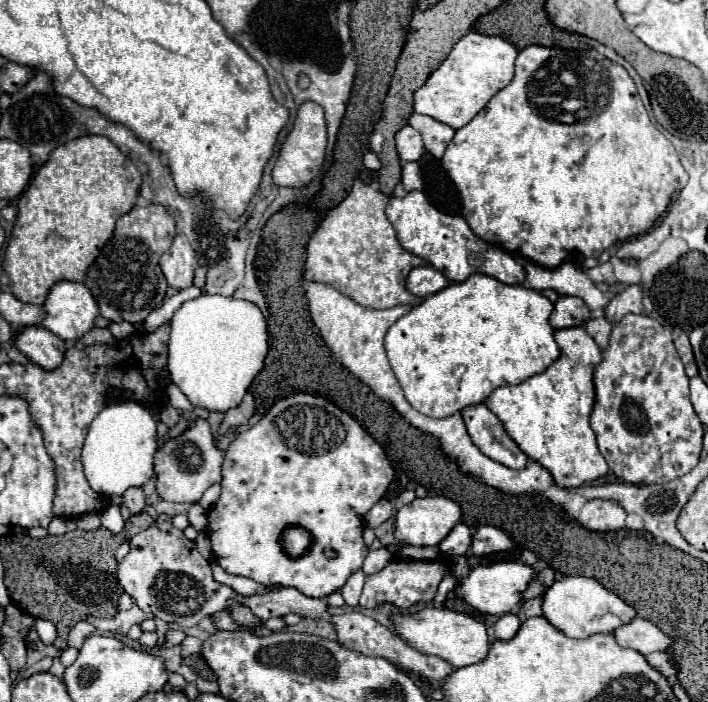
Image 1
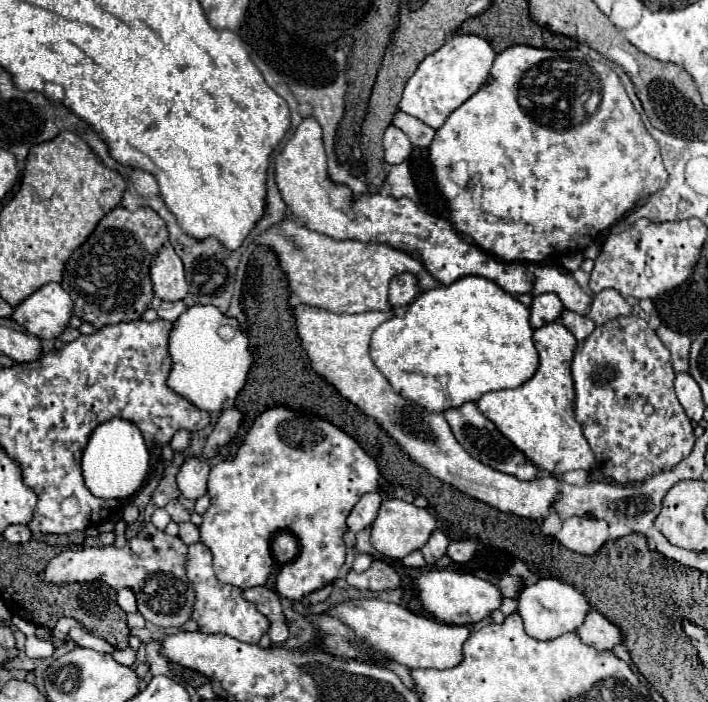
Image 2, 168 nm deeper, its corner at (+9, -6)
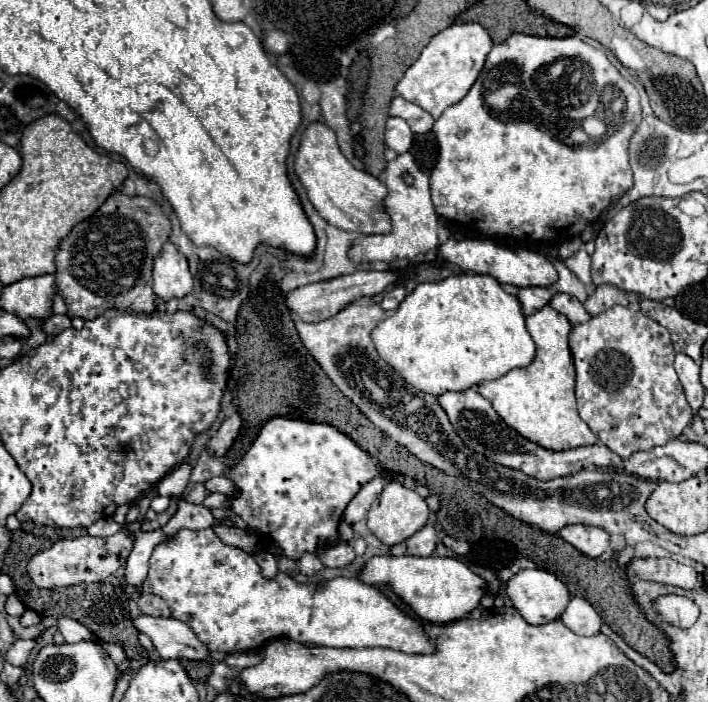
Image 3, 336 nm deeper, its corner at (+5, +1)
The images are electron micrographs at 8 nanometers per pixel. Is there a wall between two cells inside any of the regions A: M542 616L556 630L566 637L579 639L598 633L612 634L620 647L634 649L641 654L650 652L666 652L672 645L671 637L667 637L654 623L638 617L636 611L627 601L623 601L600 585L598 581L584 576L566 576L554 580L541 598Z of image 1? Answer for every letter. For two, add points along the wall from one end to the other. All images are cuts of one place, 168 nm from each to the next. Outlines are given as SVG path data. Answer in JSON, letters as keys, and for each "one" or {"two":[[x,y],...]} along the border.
{"A":{"two":[[636,616],[621,624],[610,633]]}}

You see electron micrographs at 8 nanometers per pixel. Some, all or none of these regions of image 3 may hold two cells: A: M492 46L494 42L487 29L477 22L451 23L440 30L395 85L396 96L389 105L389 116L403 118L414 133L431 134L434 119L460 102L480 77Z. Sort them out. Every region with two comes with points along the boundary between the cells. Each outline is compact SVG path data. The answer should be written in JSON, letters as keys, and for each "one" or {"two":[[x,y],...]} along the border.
{"A":{"two":[[396,95],[400,95],[420,105],[433,119]]}}

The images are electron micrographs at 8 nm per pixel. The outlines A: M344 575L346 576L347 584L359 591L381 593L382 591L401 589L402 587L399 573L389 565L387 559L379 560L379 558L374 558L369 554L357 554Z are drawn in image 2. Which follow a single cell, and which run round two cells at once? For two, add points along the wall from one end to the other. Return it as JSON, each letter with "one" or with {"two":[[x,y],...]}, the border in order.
{"A":{"two":[[376,558],[360,573],[349,569]]}}

